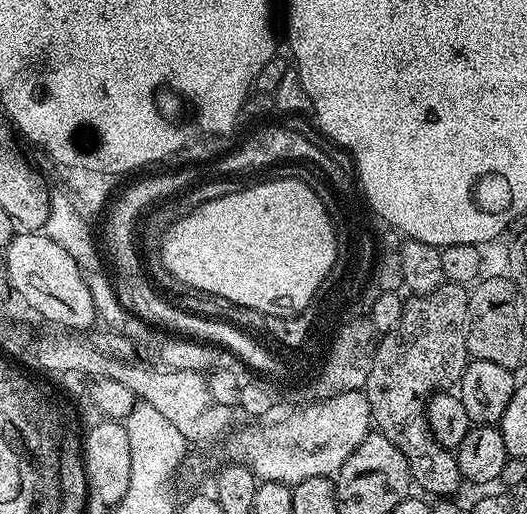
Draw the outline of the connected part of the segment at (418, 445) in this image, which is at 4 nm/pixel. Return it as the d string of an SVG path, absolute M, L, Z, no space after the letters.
M442 283L435 290L431 290L428 293L421 294L419 296L412 296L410 300L404 304L403 314L401 319L397 323L397 327L393 331L389 331L385 334L376 347L375 354L372 359L372 367L369 371L367 383L365 386L365 392L367 395L367 402L371 408L371 419L374 425L374 428L385 435L385 439L389 439L389 443L393 443L393 447L397 447L397 451L401 451L401 455L405 455L407 460L407 466L411 472L411 480L416 486L419 485L427 493L432 493L432 498L450 498L452 495L455 495L455 492L458 491L459 485L461 486L461 478L459 476L459 468L457 467L457 459L455 458L454 452L452 450L441 447L435 436L431 433L431 430L427 424L427 403L433 393L440 391L450 390L452 387L458 386L461 375L465 371L469 360L469 354L467 351L467 299L469 293L464 286L461 285L452 285L450 283Z

